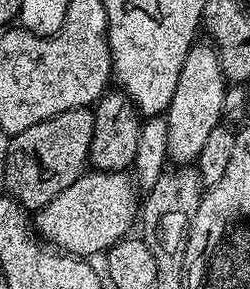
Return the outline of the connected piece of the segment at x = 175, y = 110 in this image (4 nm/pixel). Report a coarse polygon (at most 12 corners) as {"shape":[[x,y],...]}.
{"shape":[[195,42],[164,113],[168,156],[195,162],[223,122],[226,75]]}

